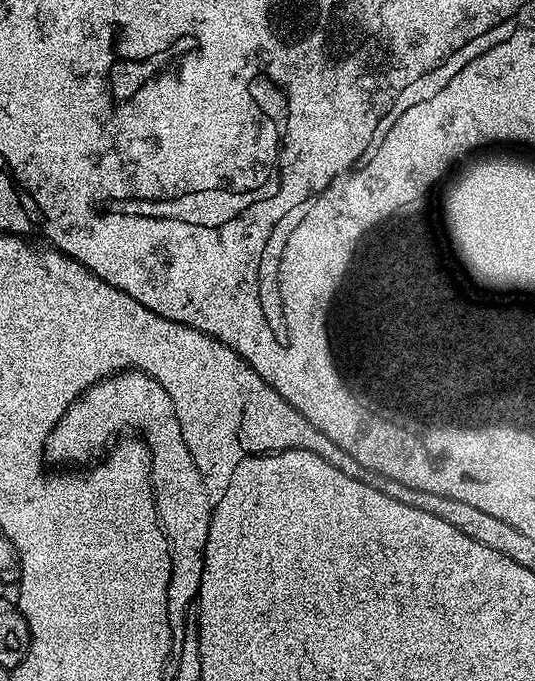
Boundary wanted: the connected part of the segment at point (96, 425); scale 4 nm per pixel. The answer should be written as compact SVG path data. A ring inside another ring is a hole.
M141 368L136 372L136 379L120 380L124 378L113 378L103 376L96 380L88 380L72 400L68 400L68 408L62 414L62 418L50 430L50 434L44 443L44 458L51 461L59 459L87 459L87 456L95 455L101 444L111 433L125 429L126 426L135 426L147 433L147 440L151 441L155 448L156 464L164 462L164 470L168 470L168 504L162 506L164 522L170 530L173 552L175 553L176 566L175 575L171 586L171 631L174 634L174 646L171 647L170 656L179 658L186 652L184 638L186 632L181 627L184 616L185 601L195 591L196 581L200 576L200 548L205 548L204 532L210 530L212 521L213 505L201 495L199 480L192 472L192 468L170 468L180 466L178 454L168 456L170 450L182 452L177 433L176 421L173 419L171 405L176 404L172 400L172 392L164 388L164 380L156 376L156 372L148 372L148 368ZM172 470L174 470L174 482L172 482ZM172 486L176 488L176 494L172 494ZM176 504L176 508L174 508Z

